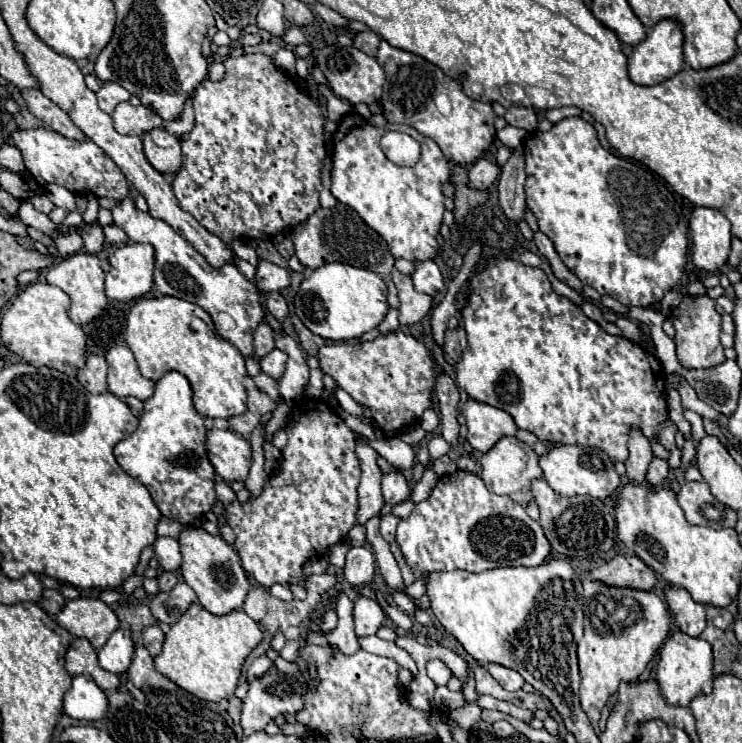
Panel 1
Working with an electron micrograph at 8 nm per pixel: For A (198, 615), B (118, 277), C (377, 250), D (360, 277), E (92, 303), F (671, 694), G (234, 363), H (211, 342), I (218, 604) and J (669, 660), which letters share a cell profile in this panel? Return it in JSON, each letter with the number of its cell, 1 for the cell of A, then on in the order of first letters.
{"A":1,"B":2,"C":3,"D":4,"E":5,"F":6,"G":7,"H":7,"I":8,"J":6}

